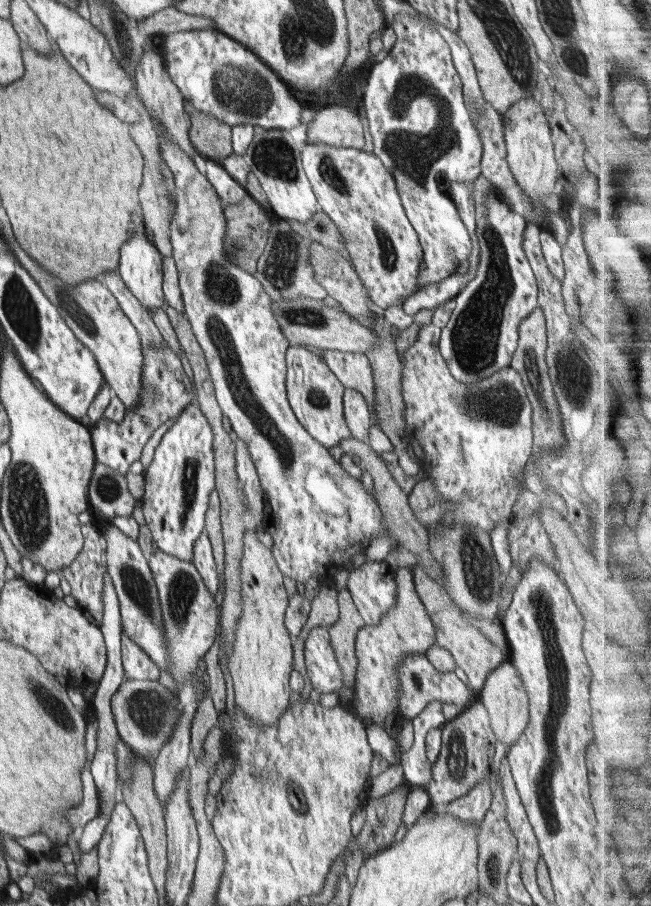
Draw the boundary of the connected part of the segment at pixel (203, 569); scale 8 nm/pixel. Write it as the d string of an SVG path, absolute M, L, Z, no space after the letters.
M206 530L194 542L192 562L196 566L196 570L200 572L204 584L208 586L212 598L216 598L219 586L218 573L216 572L212 546Z

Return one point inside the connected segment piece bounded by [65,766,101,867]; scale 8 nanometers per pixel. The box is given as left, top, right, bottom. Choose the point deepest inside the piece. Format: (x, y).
(89, 809)

